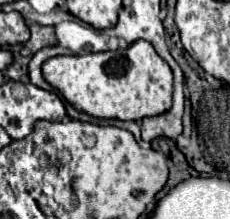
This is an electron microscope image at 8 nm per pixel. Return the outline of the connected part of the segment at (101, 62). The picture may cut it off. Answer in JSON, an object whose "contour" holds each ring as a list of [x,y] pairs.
{"contour":[[[136,41],[124,51],[56,55],[44,61],[42,75],[74,109],[98,119],[140,121],[172,107],[172,71],[148,41]]]}

